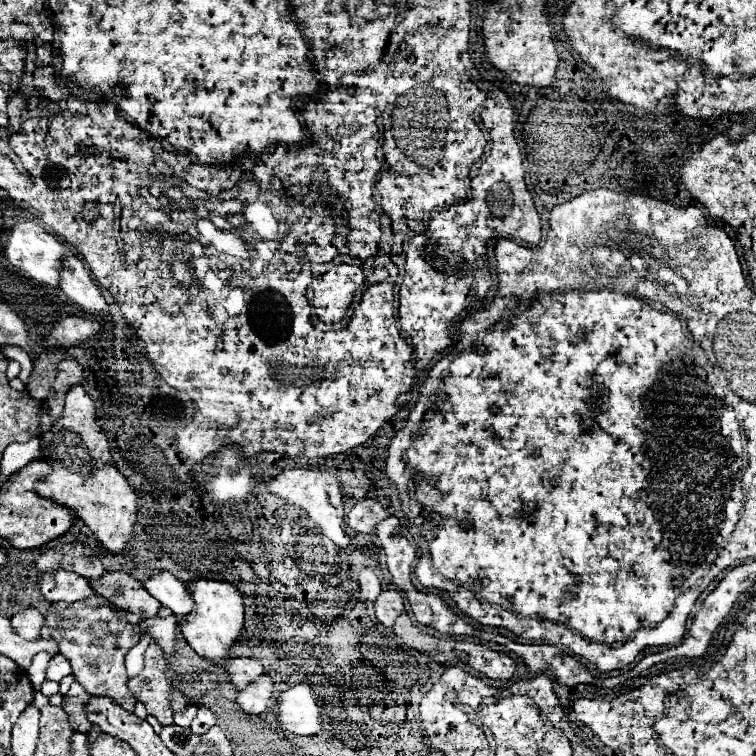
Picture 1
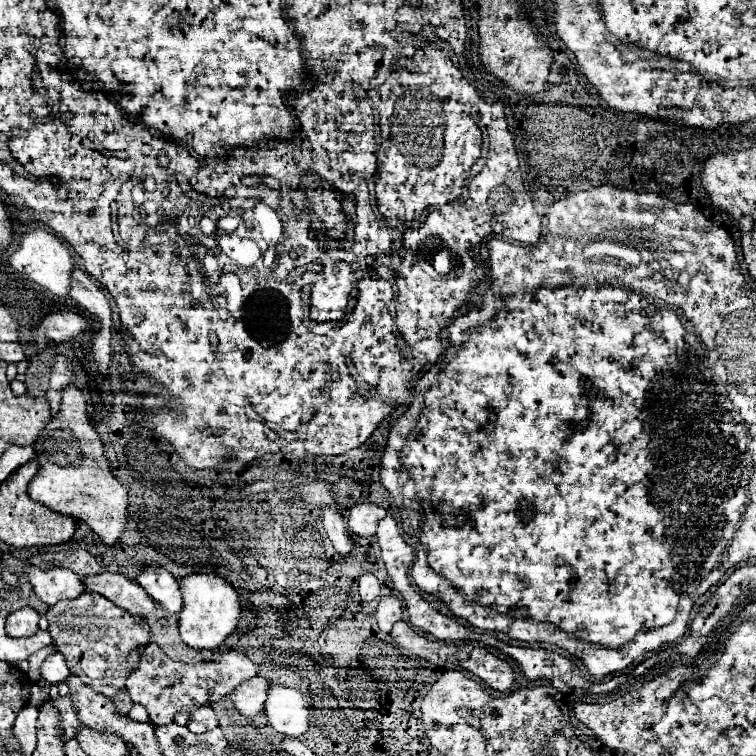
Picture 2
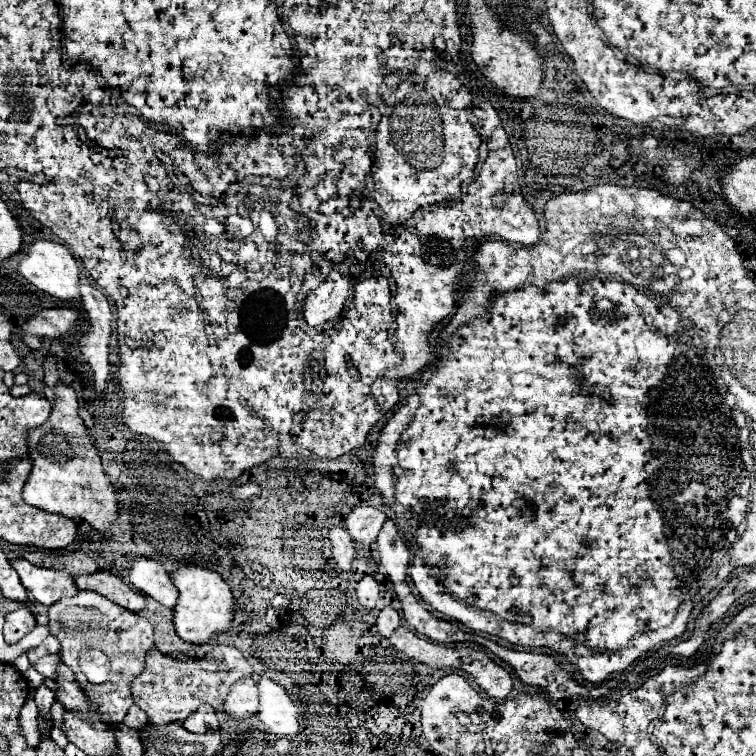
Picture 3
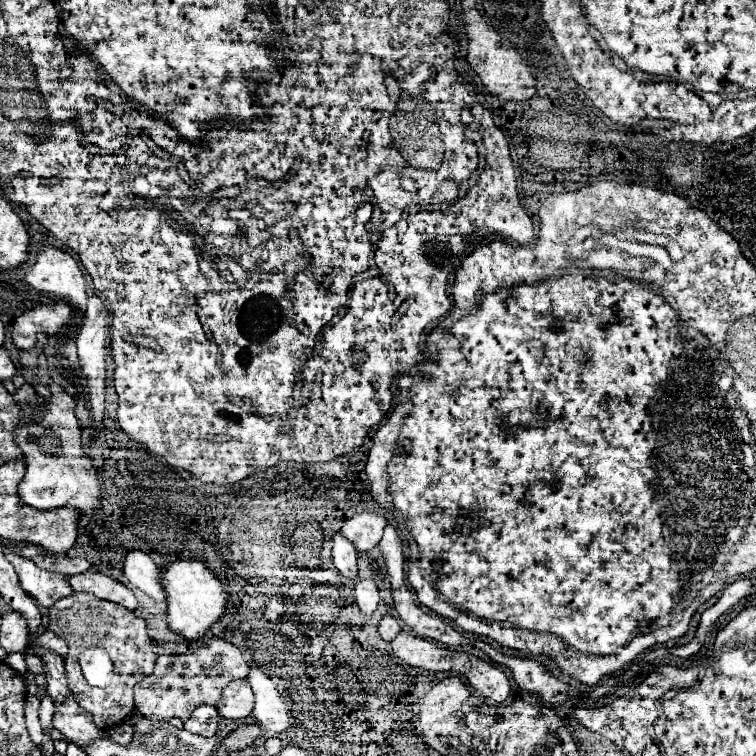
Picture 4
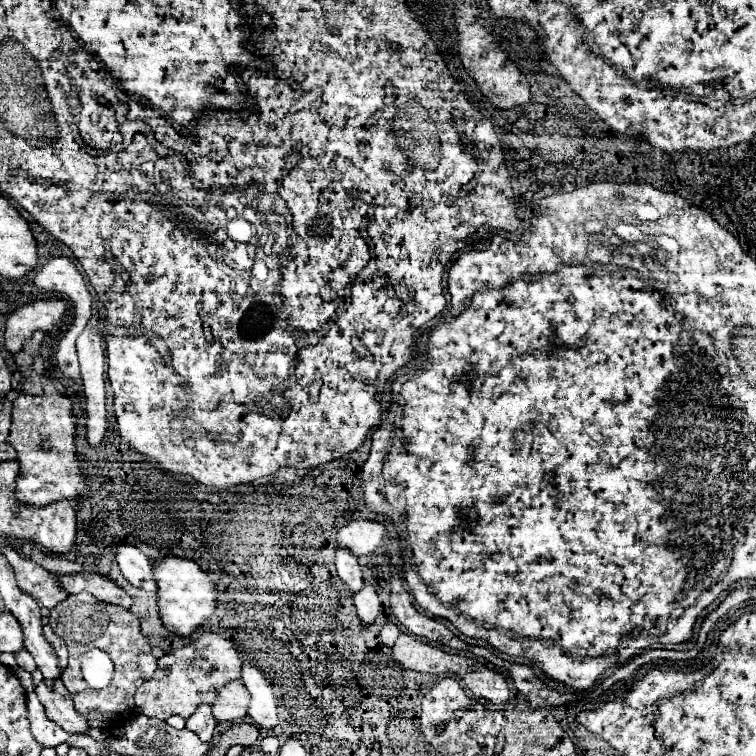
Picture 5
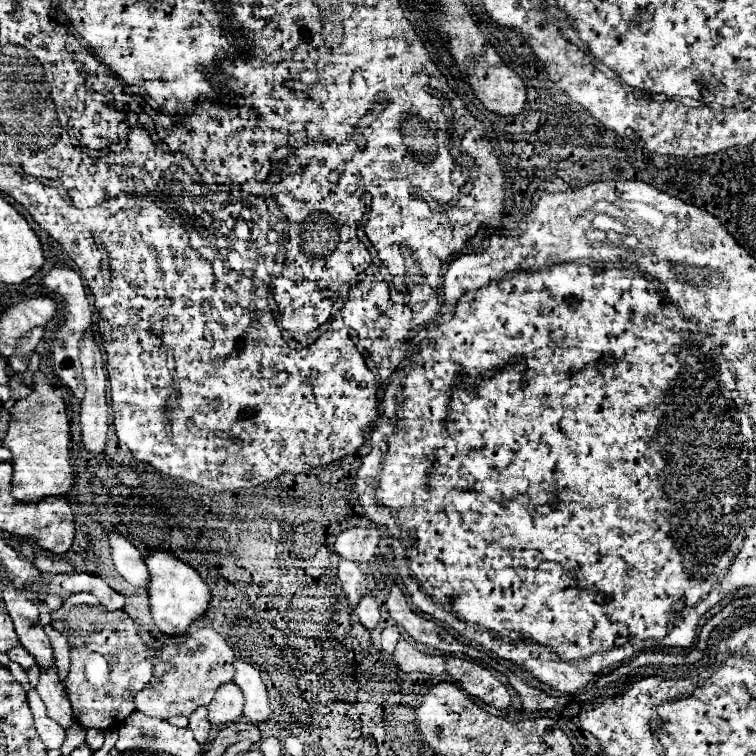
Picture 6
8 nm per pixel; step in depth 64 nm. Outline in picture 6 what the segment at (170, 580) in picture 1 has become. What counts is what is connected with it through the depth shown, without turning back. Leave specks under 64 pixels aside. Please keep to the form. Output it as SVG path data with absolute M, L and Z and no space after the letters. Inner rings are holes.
M118 532L108 534L108 542L112 548L112 560L116 570L136 588L148 588L148 568L144 564L144 556Z

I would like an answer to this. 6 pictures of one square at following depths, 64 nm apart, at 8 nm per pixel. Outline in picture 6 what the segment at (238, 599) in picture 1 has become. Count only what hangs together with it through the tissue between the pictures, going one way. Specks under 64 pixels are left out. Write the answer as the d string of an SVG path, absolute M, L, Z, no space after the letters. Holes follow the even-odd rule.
M156 552L146 556L146 566L150 572L150 590L148 590L150 608L158 630L172 636L186 634L190 624L202 618L210 606L212 594L208 584L200 578L200 574L192 566L184 564L182 560L178 560L168 552Z

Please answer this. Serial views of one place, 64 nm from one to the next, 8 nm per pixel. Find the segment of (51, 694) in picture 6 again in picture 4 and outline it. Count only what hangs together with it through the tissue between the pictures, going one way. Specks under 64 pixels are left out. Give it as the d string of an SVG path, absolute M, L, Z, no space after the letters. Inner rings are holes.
M66 700L64 704L56 702L54 712L54 728L64 734L72 744L78 744L80 748L88 746L94 740L108 738L106 730L98 728L88 712L82 710L82 706L76 700Z

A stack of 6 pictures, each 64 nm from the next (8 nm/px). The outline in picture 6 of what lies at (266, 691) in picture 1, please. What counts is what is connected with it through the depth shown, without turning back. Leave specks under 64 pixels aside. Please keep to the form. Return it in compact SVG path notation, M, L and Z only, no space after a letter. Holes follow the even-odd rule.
M228 682L216 690L214 700L208 704L208 720L212 724L234 722L242 716L244 710L244 694L234 682Z

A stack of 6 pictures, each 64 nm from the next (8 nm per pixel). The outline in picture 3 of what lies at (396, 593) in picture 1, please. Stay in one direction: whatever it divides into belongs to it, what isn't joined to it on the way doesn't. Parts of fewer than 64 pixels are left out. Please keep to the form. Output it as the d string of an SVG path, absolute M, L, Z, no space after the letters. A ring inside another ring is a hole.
M384 606L376 618L376 626L384 638L390 638L394 628L400 626L400 612L394 606Z

